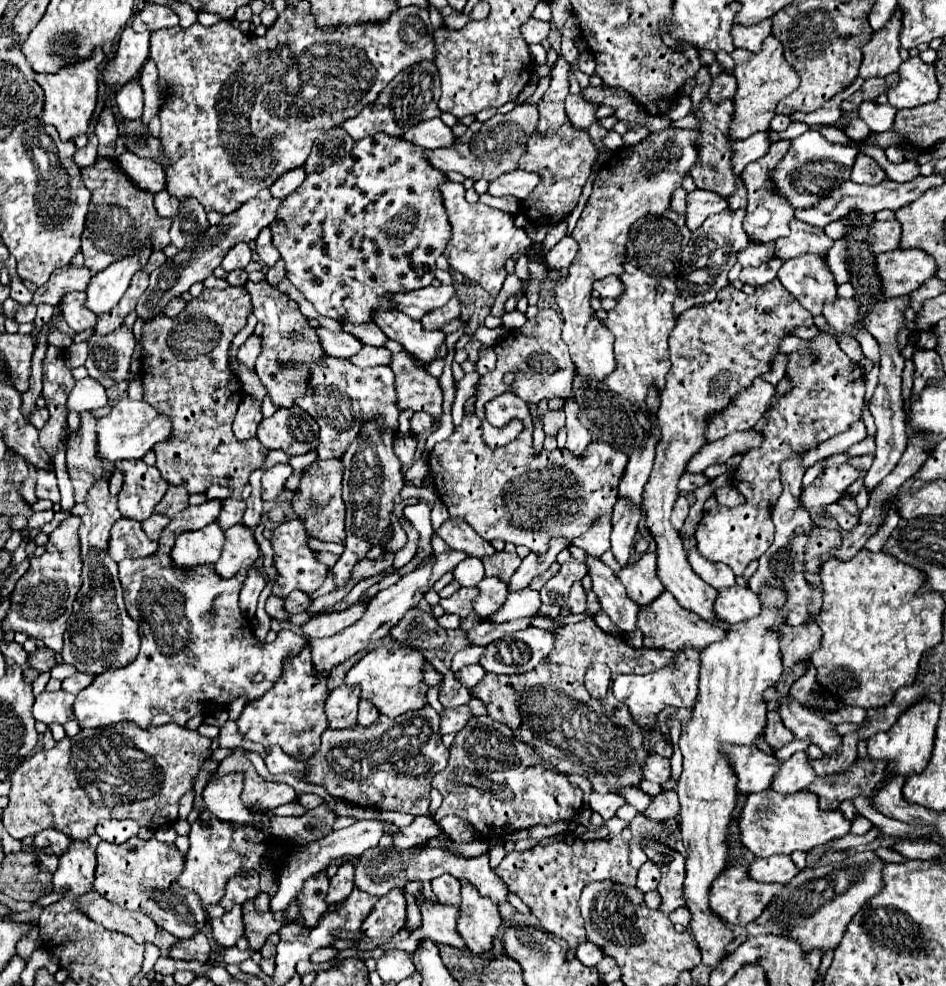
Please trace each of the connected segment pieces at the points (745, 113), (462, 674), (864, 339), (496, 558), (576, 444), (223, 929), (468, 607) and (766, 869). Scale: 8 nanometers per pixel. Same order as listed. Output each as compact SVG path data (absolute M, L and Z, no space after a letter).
M768 36L766 42L762 42L762 50L758 54L750 54L742 48L734 50L730 54L734 58L734 76L738 80L738 90L732 98L734 102L734 114L728 130L730 140L744 140L756 132L764 132L770 128L770 120L776 114L776 104L790 92L798 88L798 76L794 76L794 70L790 70L790 64L782 58L782 46L778 46L778 40L774 36Z
M472 664L472 666L464 666L464 668L460 668L454 676L458 678L458 682L460 684L464 684L466 688L474 688L480 680L482 680L482 676L484 676L486 672L482 670L482 666L478 666L478 664Z
M864 330L854 332L854 338L856 338L856 342L862 346L864 356L876 364L876 362L880 360L880 354L878 354L878 342L876 342L868 332L864 332Z
M496 552L492 556L482 558L484 564L484 574L486 576L496 576L500 578L504 584L510 584L510 576L514 574L514 570L520 564L520 558L516 554L508 554L508 552Z
M566 402L566 428L568 428L568 440L566 440L566 450L570 450L576 458L580 458L586 450L586 446L590 444L590 432L578 422L576 414L578 414L578 406L572 402Z
M234 906L222 918L210 920L210 924L212 924L212 938L218 946L222 946L222 948L234 946L236 940L242 936L242 926L244 926L240 906Z
M460 588L450 598L440 600L440 606L448 614L456 614L460 618L466 618L472 614L472 600L478 596L478 588Z
M772 854L768 858L754 858L748 864L748 874L756 882L778 882L778 884L786 884L798 872L800 870L792 864L790 856L782 856L782 854Z

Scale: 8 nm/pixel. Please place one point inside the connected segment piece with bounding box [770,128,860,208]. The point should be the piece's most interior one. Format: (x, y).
(812, 167)

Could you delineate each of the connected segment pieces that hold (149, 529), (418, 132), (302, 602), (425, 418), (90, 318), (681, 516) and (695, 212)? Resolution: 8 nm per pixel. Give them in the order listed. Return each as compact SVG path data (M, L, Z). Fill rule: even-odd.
M152 514L150 518L146 518L142 522L142 530L152 538L152 540L158 540L158 532L162 532L162 526L166 526L166 522L170 522L168 516L162 516L162 514Z
M434 118L434 120L426 120L426 122L418 122L414 128L412 128L412 134L410 130L406 132L406 138L422 148L442 148L442 146L450 146L454 144L454 136L452 136L452 130L448 126L444 126L444 122L440 118Z
M294 590L294 592L290 592L290 594L284 598L284 610L286 610L290 616L292 616L292 614L298 614L298 612L304 612L308 604L310 604L308 594L302 594L300 590Z
M414 412L414 416L410 418L410 428L414 434L426 434L432 426L434 422L426 412Z
M68 292L60 300L62 316L74 332L96 326L96 316L86 308L86 292Z
M678 496L676 504L674 504L674 508L672 508L672 518L670 518L670 522L672 522L672 526L674 526L676 530L680 530L682 522L684 522L686 516L688 516L688 510L690 510L688 500L686 500L684 496Z
M694 190L686 194L686 226L694 232L698 224L702 224L710 214L718 214L726 210L728 204L724 198L718 198L716 194L710 194L706 190Z

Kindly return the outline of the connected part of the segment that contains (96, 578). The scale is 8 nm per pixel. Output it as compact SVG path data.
M98 452L98 458L102 460L102 476L96 480L96 484L90 488L88 496L86 496L86 502L82 504L76 504L70 512L74 516L80 516L82 518L82 524L80 524L80 544L82 544L82 562L84 562L84 568L82 568L82 588L78 592L78 598L74 602L74 610L68 618L68 628L64 632L64 648L60 652L62 660L66 664L72 664L78 672L86 672L90 676L96 676L98 672L104 672L108 668L124 668L128 662L132 662L138 654L138 646L140 646L140 636L138 636L138 622L134 622L126 608L124 608L124 602L122 602L122 586L120 586L120 580L118 580L118 564L106 554L106 546L108 546L108 540L110 540L110 528L114 526L114 522L120 516L118 512L118 500L114 496L110 496L108 492L108 480L114 472L114 466L104 460Z

